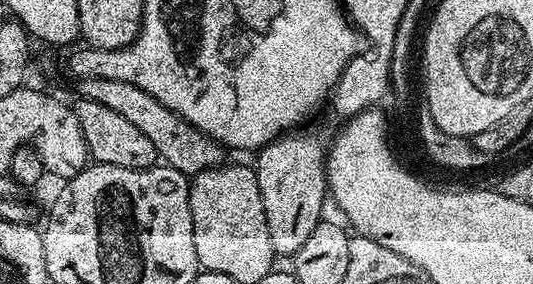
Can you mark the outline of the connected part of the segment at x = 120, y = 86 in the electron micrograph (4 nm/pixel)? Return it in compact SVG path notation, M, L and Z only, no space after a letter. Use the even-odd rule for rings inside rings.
M87 78L80 83L80 86L81 98L95 100L95 104L103 104L111 108L111 112L119 112L119 116L124 116L129 123L135 124L135 128L139 128L139 132L143 132L143 136L147 136L147 140L155 144L157 157L164 165L173 166L187 176L202 174L204 170L222 165L221 143L203 131L197 130L180 114L171 112L166 106L159 104L159 100L143 92L143 88L135 88L135 84L127 84L123 80L106 78Z

